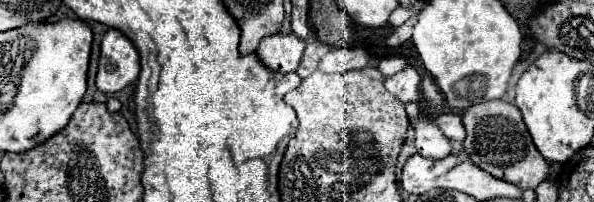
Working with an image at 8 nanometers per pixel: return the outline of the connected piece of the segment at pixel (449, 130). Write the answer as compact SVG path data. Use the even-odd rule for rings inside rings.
M442 114L442 116L438 116L438 126L442 128L442 132L450 140L460 140L462 142L466 138L466 132L464 132L460 114Z

